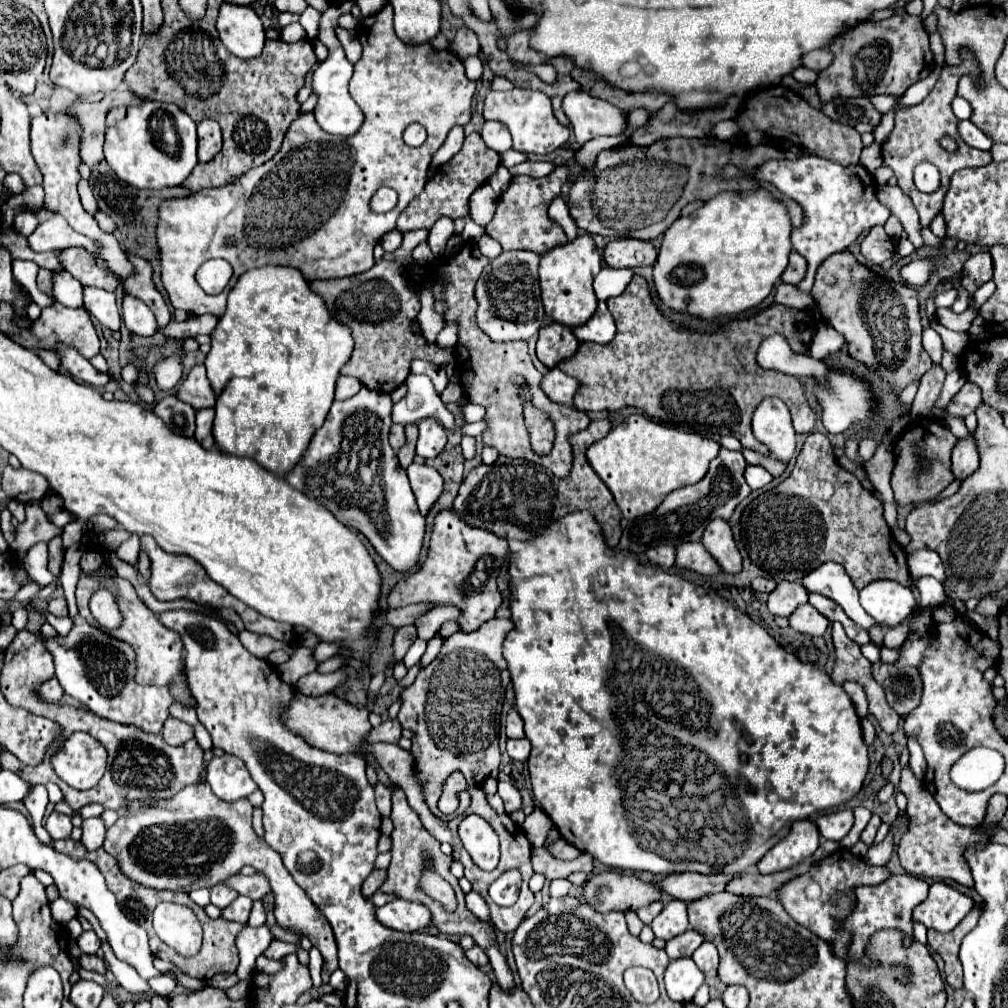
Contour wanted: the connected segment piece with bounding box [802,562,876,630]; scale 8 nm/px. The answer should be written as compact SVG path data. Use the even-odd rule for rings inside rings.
M834 562L822 564L814 572L810 572L802 580L802 584L806 590L832 598L836 604L840 604L842 610L846 612L846 616L852 618L860 628L870 630L876 624L872 620L872 616L868 616L864 612L864 608L860 606L858 590L854 588L850 576L846 574L846 570L840 564L834 564Z

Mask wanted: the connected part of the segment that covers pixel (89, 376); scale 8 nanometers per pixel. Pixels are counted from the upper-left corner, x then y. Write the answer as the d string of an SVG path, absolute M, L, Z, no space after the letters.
M56 346L56 354L60 356L62 366L76 378L82 380L90 386L106 386L110 382L110 376L104 372L98 372L84 356L80 356L74 348L66 348L66 346Z

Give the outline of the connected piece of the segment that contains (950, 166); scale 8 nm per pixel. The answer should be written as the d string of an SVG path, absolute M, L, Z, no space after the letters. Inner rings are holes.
M942 68L940 72L940 78L936 82L936 86L932 88L932 92L916 106L912 108L900 108L896 112L896 124L890 132L890 136L886 138L886 142L882 144L882 158L884 158L884 164L890 166L898 178L898 186L912 198L918 214L920 214L920 224L922 226L928 226L930 220L940 212L942 208L942 198L946 194L946 188L948 188L948 180L950 176L960 170L960 168L968 168L968 166L984 166L988 164L992 158L990 158L990 152L982 152L982 150L976 150L976 148L970 148L968 144L964 144L956 132L956 122L958 118L954 116L952 108L950 108L950 102L952 98L956 96L956 84L958 84L958 78L962 76L962 68ZM944 136L950 136L958 142L958 150L956 152L946 152L942 146L940 146L940 140ZM920 162L930 162L938 168L940 172L940 188L932 194L926 194L926 192L920 192L914 182L912 182L912 166L920 164Z

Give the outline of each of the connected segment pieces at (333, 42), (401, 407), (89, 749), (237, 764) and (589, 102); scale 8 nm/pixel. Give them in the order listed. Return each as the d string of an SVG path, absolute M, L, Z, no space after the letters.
M332 2L330 8L322 14L320 18L320 26L318 26L318 40L328 48L328 56L324 62L320 62L312 74L312 92L318 96L318 104L314 108L314 116L316 122L320 124L320 128L324 132L330 132L334 136L350 136L354 134L360 124L362 124L362 110L358 108L358 104L352 100L350 92L348 92L348 82L352 76L352 64L348 62L348 58L344 56L344 50L336 38L334 28L338 26L338 18L344 12L352 10L352 2Z
M410 374L406 380L408 394L392 406L392 422L394 424L414 424L424 418L436 418L442 422L444 428L454 430L456 422L454 416L446 410L440 396L434 392L428 376L414 376Z
M74 732L66 744L64 744L64 750L58 752L54 758L52 758L52 766L56 770L56 774L68 782L70 786L78 788L78 790L86 790L86 788L92 788L98 784L98 780L102 778L102 772L104 772L104 766L106 766L106 748L94 740L90 734L86 732Z
M224 754L220 758L214 756L210 760L206 782L212 786L212 792L226 802L236 802L258 790L242 760L230 754Z
M586 92L566 94L562 108L572 122L576 136L572 144L574 150L596 136L624 136L628 132L628 116L618 106Z

